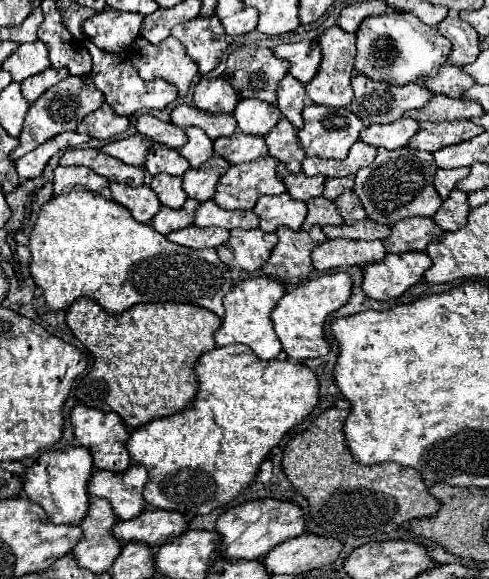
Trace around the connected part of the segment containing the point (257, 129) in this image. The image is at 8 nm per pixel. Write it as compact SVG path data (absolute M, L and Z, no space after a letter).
M240 99L232 115L242 133L262 137L280 121L280 109L258 99Z

